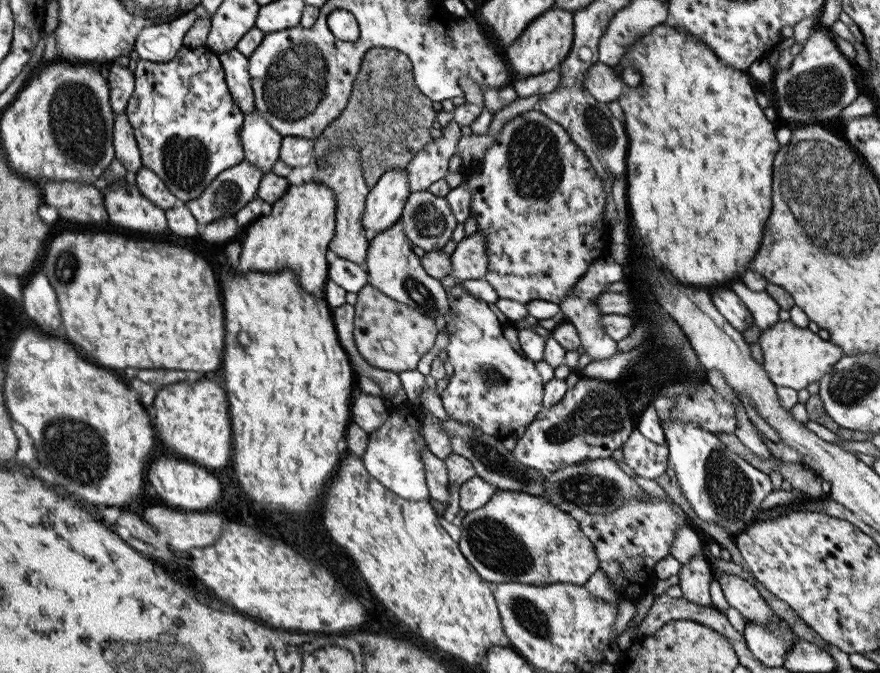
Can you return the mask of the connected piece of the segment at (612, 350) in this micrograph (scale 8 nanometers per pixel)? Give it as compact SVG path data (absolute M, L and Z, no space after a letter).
M610 257L597 259L587 268L584 276L579 278L577 284L571 288L567 297L564 297L564 300L558 304L563 312L564 321L570 322L576 327L582 348L584 348L586 354L592 357L593 361L603 361L618 352L616 348L617 342L608 336L602 326L604 314L597 307L597 298L607 291L609 284L625 278L624 269Z

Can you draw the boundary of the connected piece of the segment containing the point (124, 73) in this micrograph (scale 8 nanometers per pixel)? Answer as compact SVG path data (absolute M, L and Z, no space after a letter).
M112 62L108 65L107 83L110 87L110 100L116 115L124 113L128 99L134 90L134 75L128 66L121 66Z

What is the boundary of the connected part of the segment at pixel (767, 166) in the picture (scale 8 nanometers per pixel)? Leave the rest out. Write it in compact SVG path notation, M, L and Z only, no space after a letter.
M665 22L643 34L625 52L619 63L613 66L613 69L619 70L622 67L634 67L642 76L642 84L639 84L638 88L622 87L619 97L615 100L624 111L624 126L626 126L628 141L630 141L628 159L626 159L628 168L626 170L628 173L626 196L635 236L639 238L647 255L654 261L660 262L662 270L666 270L681 283L704 287L707 290L716 287L727 288L728 281L740 279L742 272L745 273L748 270L746 266L752 262L752 258L762 242L764 222L768 220L768 216L772 212L773 162L781 146L776 140L779 123L773 123L766 119L764 110L760 108L760 104L755 99L757 85L748 71L730 68L700 39L680 32Z

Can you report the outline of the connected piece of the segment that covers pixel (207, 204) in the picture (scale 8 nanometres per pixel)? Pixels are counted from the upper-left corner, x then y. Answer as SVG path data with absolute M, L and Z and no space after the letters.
M244 160L233 168L220 172L218 177L203 190L198 198L187 201L185 204L200 227L219 218L234 217L239 208L257 197L258 187L263 176L260 168L254 168L251 162Z

